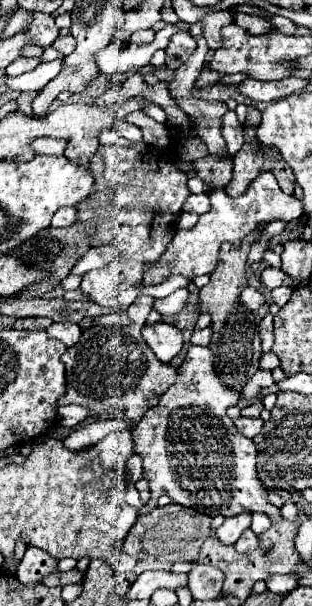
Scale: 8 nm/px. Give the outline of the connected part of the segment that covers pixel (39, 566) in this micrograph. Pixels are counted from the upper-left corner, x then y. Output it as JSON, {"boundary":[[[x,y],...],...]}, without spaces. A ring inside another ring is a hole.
{"boundary":[[[28,547],[24,553],[24,559],[18,563],[16,577],[20,583],[36,583],[44,575],[50,575],[56,571],[58,559],[48,555],[46,551],[38,547]]]}

